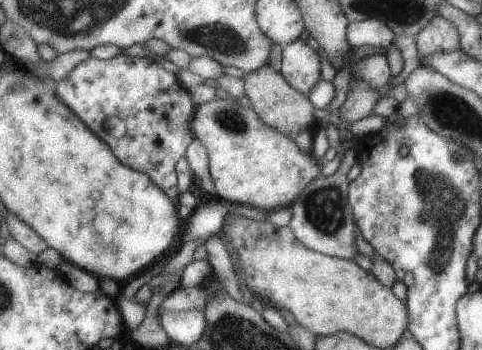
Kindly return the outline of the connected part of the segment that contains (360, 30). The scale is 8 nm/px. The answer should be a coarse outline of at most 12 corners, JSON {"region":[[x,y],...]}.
{"region":[[371,17],[350,22],[353,48],[387,48],[396,38],[388,25]]}

